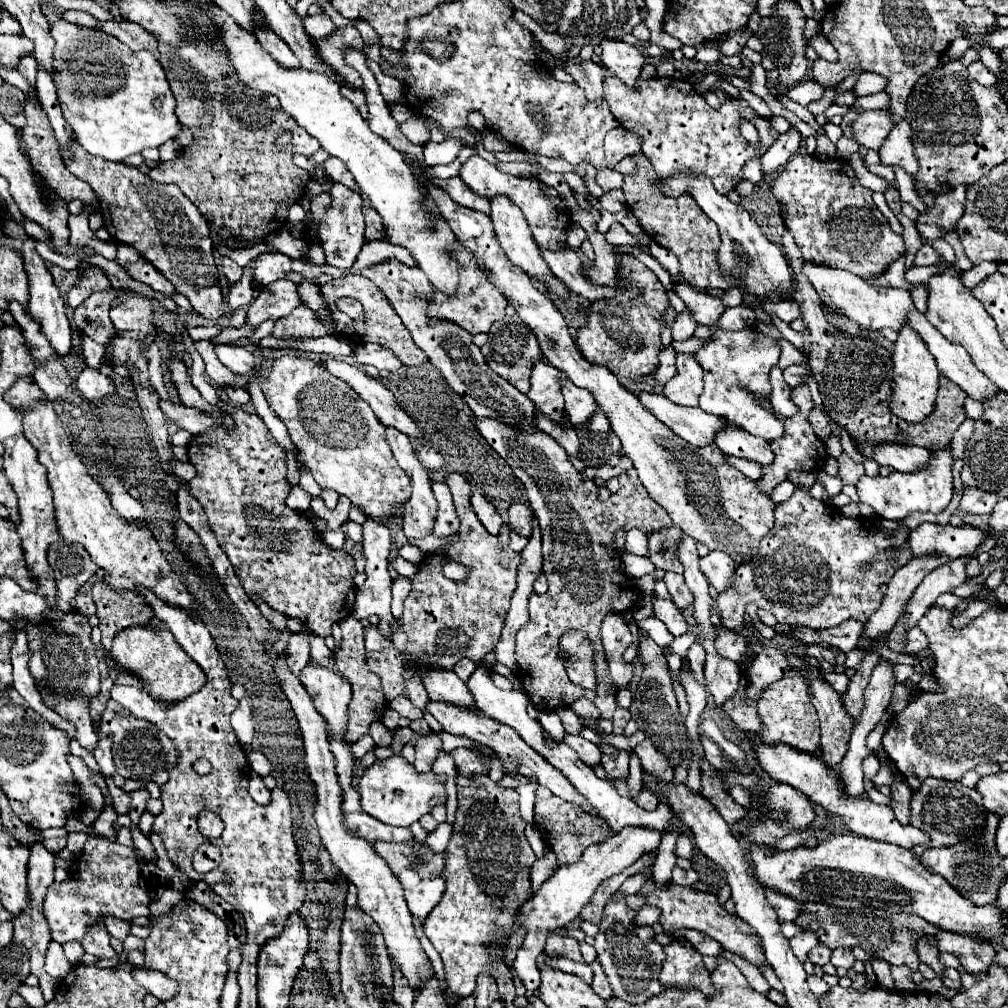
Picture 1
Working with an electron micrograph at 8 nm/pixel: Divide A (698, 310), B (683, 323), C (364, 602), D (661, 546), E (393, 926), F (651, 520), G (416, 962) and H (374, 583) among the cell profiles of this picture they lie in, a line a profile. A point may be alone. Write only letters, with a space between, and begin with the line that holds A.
A
B
C H
D
E G
F

